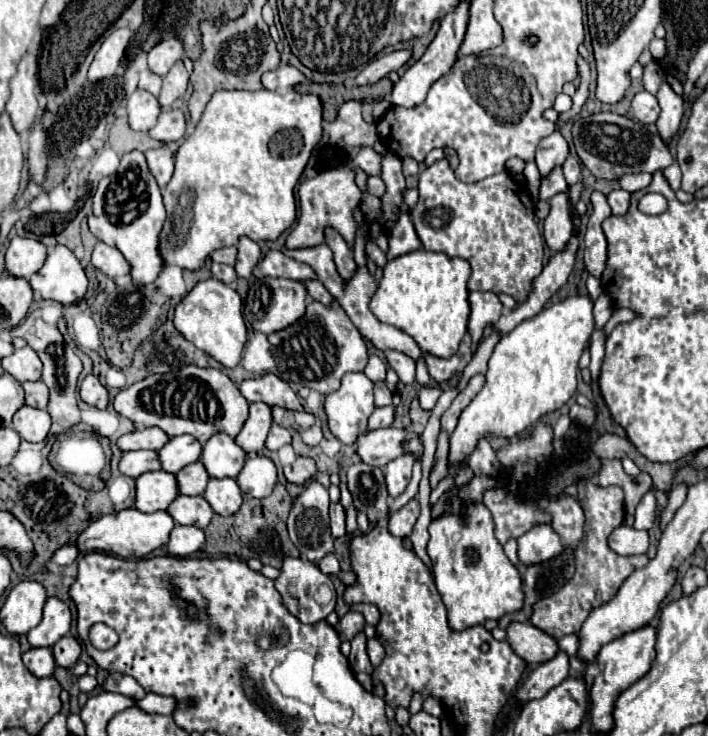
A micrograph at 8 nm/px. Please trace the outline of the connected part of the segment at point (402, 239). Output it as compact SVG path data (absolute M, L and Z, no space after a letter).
M403 214L399 222L389 230L387 260L393 260L395 256L403 256L407 252L415 252L419 248L421 248L421 240L413 228L413 222L407 214Z

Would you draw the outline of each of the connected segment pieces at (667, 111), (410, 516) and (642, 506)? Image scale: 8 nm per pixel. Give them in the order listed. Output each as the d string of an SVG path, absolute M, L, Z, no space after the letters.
M663 80L659 92L655 94L659 106L661 106L661 114L657 120L657 130L663 138L663 142L669 142L671 136L679 130L679 122L683 116L683 98L677 96L671 86Z
M413 498L407 506L403 506L399 512L391 514L389 518L389 532L393 536L399 536L399 538L405 538L405 536L411 536L411 530L415 526L419 518L419 502Z
M649 490L649 492L643 496L643 500L639 502L637 510L635 510L635 524L633 524L633 528L637 528L637 530L649 530L649 528L653 528L655 520L657 520L655 492Z

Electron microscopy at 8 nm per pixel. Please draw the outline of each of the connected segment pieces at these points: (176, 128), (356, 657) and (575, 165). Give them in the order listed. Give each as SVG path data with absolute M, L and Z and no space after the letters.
M181 110L163 112L157 120L157 124L149 130L149 136L163 144L175 142L175 140L183 138L183 134L185 134L185 116Z
M357 632L355 638L351 640L351 654L349 654L349 664L355 672L355 678L363 684L365 690L371 690L371 672L373 666L367 656L367 636L365 632Z
M569 156L569 158L565 160L565 164L563 164L563 174L565 174L565 180L567 180L569 186L577 184L577 180L579 180L579 172L581 172L581 164L579 164L579 160L573 158L573 156Z

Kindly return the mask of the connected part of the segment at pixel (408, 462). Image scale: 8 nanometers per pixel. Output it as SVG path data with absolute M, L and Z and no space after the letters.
M401 456L391 460L385 466L385 480L387 480L387 492L391 498L399 496L405 492L409 480L411 480L411 468L413 468L415 460L413 456Z

